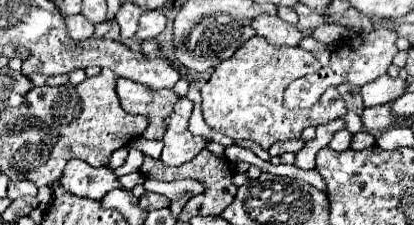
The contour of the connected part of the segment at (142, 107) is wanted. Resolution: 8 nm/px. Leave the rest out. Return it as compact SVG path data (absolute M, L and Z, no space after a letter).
M118 79L118 97L124 111L148 119L144 139L162 139L162 133L166 133L166 119L174 113L174 103L178 101L172 89L150 91L130 79Z

